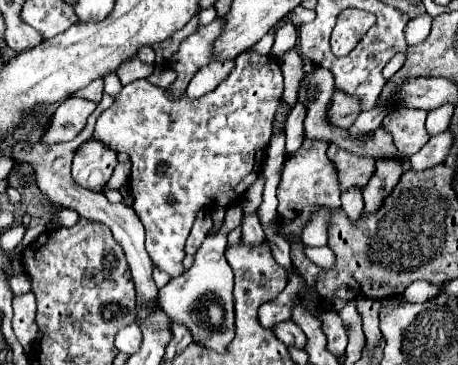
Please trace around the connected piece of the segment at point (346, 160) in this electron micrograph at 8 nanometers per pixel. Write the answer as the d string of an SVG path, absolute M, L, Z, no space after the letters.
M329 143L327 155L331 155L333 163L337 165L341 189L349 189L353 185L363 187L369 181L371 173L375 171L375 159L373 157L353 155L351 151L337 147L335 143Z

